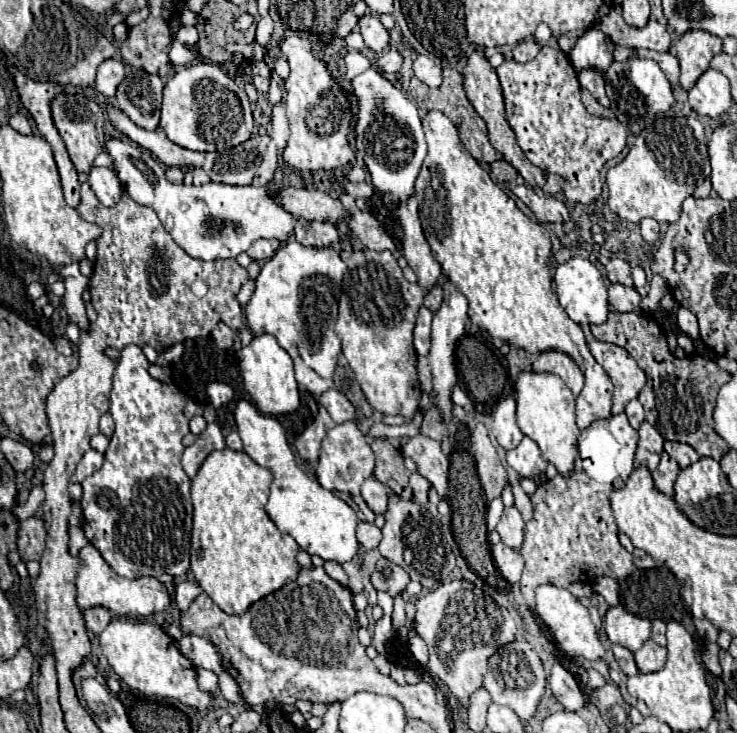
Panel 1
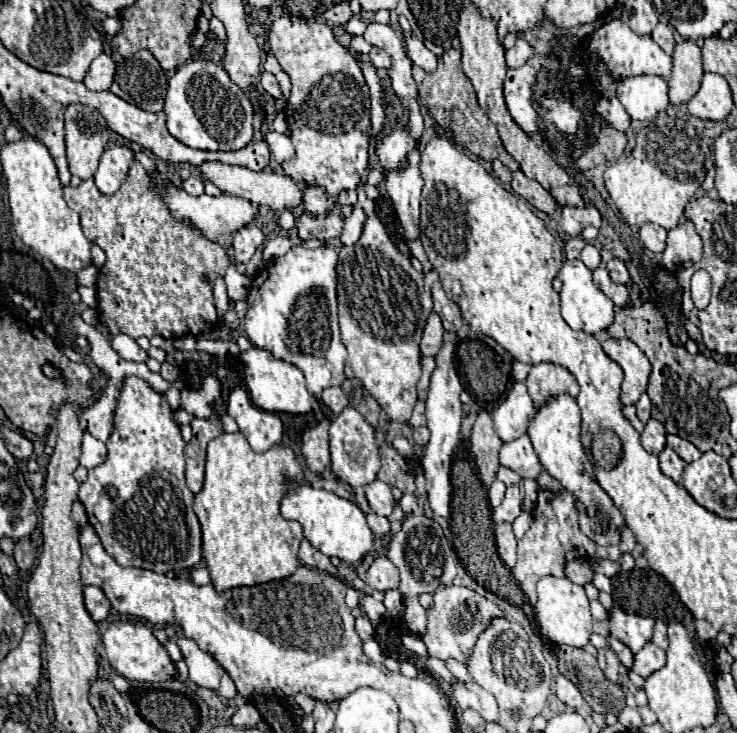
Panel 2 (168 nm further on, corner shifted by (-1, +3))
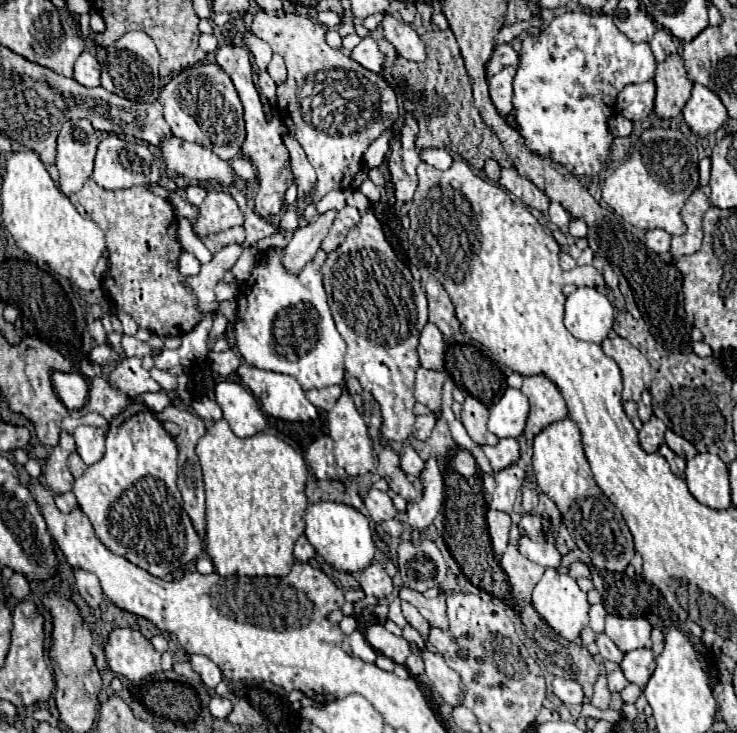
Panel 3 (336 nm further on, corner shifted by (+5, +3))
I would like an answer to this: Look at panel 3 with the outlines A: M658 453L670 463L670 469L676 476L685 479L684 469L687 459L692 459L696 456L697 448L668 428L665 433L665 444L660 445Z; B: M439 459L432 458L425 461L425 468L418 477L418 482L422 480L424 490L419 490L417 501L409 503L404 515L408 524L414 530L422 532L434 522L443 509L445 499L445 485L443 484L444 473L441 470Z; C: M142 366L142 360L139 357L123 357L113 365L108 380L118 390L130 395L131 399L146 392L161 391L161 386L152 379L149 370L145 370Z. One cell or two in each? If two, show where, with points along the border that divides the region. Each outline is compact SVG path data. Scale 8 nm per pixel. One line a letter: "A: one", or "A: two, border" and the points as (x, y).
A: two, border (665, 444), (676, 453), (686, 459)
B: one
C: one

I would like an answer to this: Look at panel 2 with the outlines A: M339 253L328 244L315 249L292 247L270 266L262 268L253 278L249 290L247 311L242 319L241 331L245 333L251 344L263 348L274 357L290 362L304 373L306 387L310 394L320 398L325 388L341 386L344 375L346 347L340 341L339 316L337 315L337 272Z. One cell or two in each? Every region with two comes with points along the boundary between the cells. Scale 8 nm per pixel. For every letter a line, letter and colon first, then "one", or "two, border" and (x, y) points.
A: one

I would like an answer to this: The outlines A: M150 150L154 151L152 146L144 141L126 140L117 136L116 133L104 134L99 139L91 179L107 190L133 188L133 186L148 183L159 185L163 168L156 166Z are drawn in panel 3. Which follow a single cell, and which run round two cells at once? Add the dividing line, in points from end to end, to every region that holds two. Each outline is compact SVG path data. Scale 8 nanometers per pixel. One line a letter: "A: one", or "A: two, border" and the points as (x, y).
A: one

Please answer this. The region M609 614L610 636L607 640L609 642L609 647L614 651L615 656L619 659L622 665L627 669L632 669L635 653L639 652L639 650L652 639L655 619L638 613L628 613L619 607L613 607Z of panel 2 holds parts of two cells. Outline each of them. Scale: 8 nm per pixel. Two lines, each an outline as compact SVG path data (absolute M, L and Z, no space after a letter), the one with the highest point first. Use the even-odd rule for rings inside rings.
M613 607L609 614L609 635L626 644L633 653L651 641L655 619L628 613L619 607Z
M609 636L607 641L609 642L609 647L614 651L615 656L619 659L620 663L627 669L632 669L635 653L617 638Z

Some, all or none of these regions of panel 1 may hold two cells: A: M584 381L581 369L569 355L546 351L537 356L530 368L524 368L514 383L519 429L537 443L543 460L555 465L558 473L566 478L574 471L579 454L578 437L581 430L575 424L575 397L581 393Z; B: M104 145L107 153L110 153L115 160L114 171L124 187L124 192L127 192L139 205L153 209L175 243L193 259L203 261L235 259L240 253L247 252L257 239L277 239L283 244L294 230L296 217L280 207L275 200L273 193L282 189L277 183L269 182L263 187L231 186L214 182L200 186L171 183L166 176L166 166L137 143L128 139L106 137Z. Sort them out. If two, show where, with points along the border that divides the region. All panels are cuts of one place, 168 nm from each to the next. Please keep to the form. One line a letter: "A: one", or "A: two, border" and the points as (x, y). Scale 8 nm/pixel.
A: two, border (529, 368), (536, 372), (555, 374), (576, 395)
B: one

